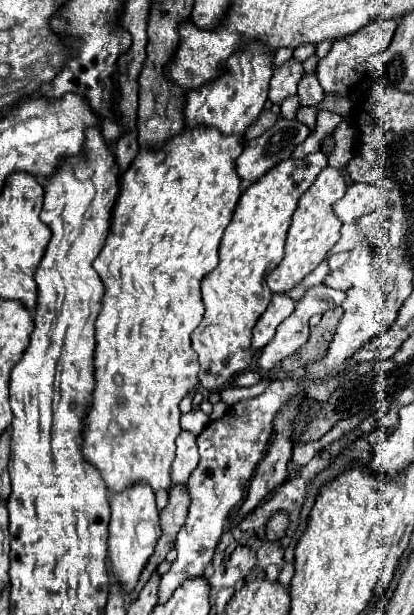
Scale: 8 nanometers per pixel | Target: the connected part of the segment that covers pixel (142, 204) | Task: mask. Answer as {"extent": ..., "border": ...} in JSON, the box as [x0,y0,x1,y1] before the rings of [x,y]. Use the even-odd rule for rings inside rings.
{"extent":[83,109,279,491],"border":[[[263,109],[261,115],[257,117],[257,123],[249,125],[249,131],[245,131],[243,135],[221,135],[215,127],[197,127],[197,131],[189,131],[189,127],[185,127],[183,131],[177,133],[177,139],[171,139],[169,143],[165,143],[165,147],[161,147],[161,151],[141,151],[137,153],[137,157],[131,161],[131,165],[127,167],[127,171],[121,175],[121,193],[117,197],[117,203],[113,207],[113,219],[111,219],[111,231],[107,237],[107,243],[103,247],[103,251],[99,253],[99,257],[95,259],[95,269],[103,279],[105,285],[105,297],[103,297],[103,309],[97,317],[97,347],[95,347],[95,393],[93,393],[93,407],[89,409],[87,415],[87,429],[83,433],[83,457],[95,465],[109,491],[123,491],[125,487],[131,487],[137,481],[149,483],[153,487],[153,491],[159,489],[169,489],[171,485],[171,463],[175,459],[175,439],[181,433],[179,427],[179,419],[181,419],[181,411],[179,411],[179,403],[185,395],[191,393],[191,389],[197,387],[199,379],[199,361],[197,361],[197,353],[191,347],[191,333],[195,331],[195,327],[201,323],[203,319],[203,299],[201,299],[201,281],[203,277],[213,271],[217,267],[217,249],[219,249],[219,241],[221,235],[225,231],[225,227],[231,223],[233,217],[233,209],[241,197],[241,177],[235,171],[235,161],[241,155],[243,147],[245,147],[245,139],[255,139],[261,133],[265,133],[279,117],[271,111],[271,109]]]}

